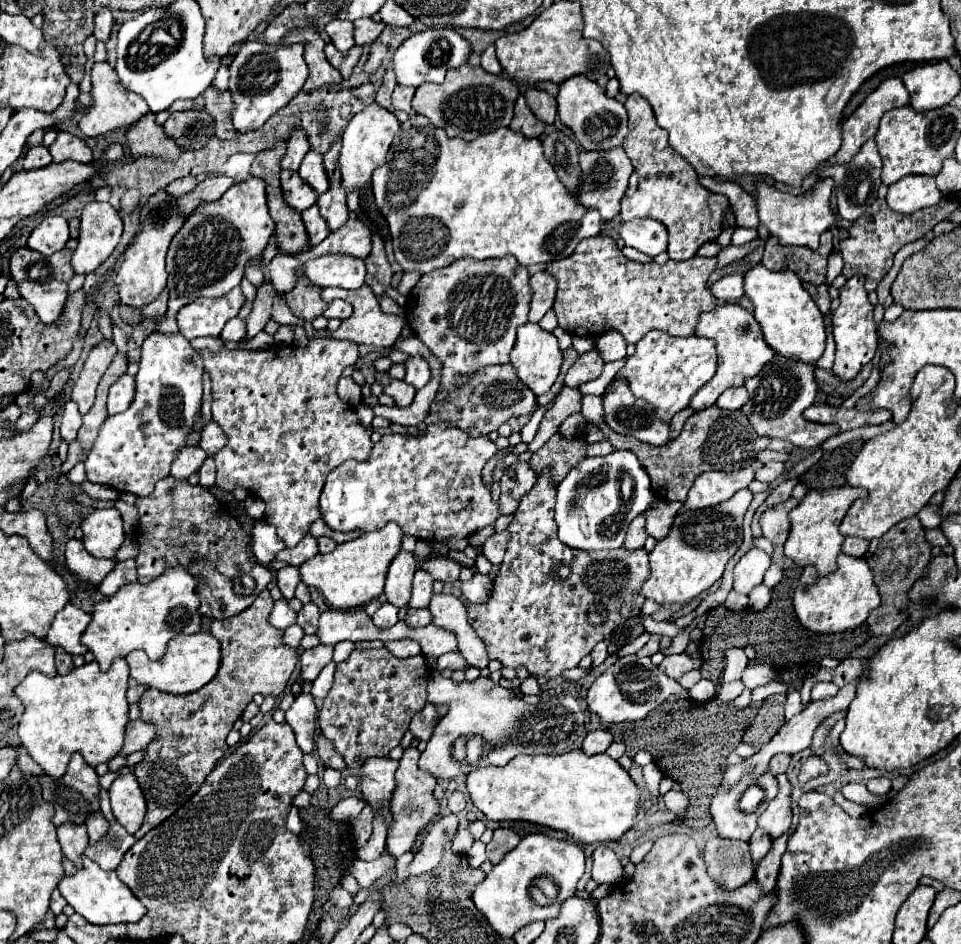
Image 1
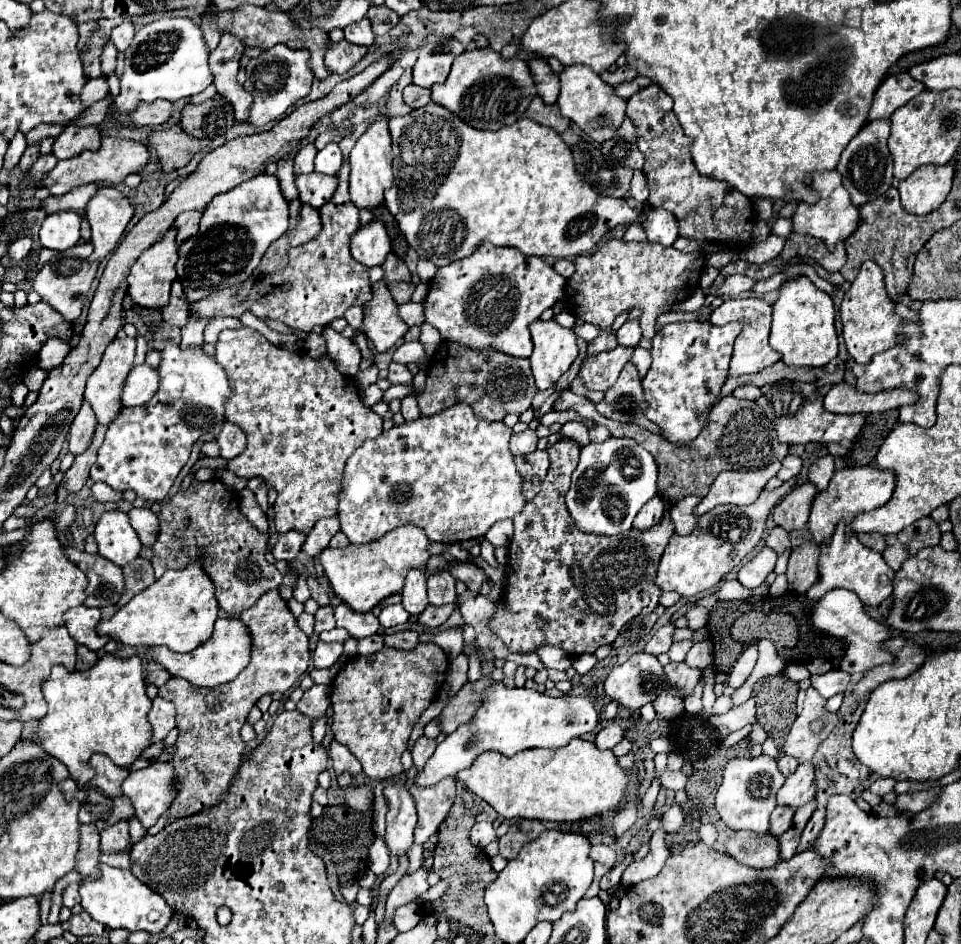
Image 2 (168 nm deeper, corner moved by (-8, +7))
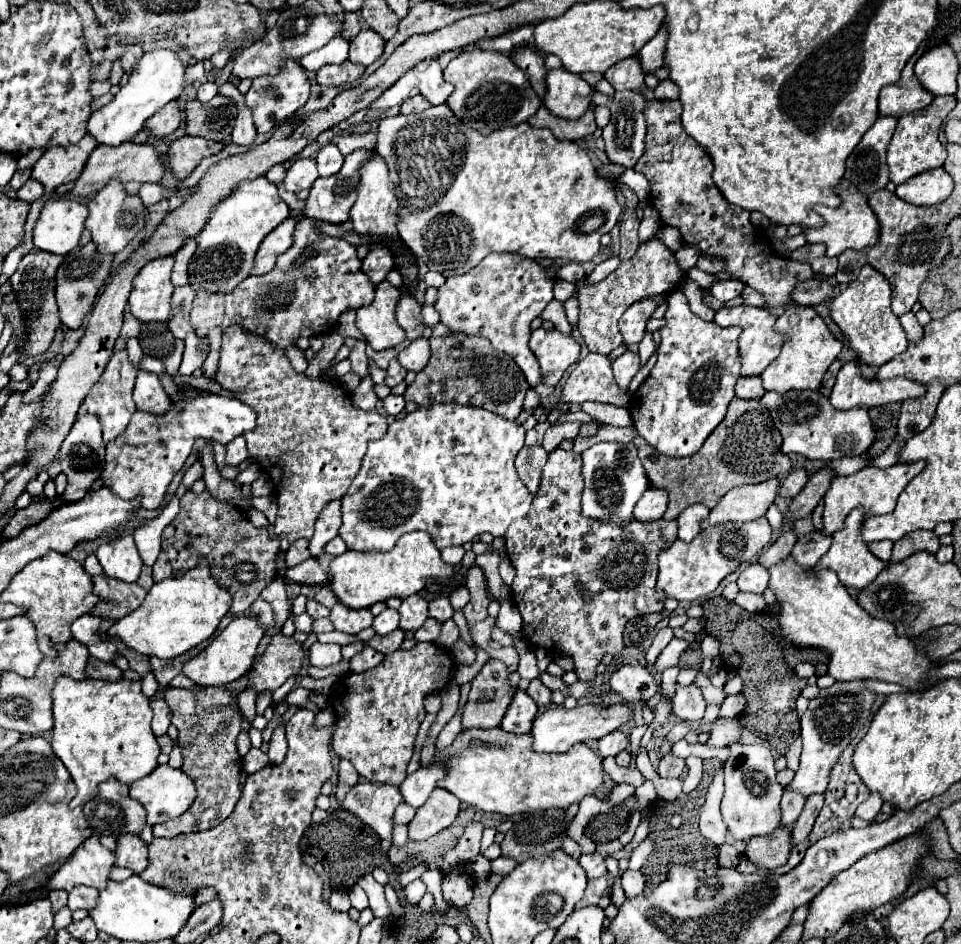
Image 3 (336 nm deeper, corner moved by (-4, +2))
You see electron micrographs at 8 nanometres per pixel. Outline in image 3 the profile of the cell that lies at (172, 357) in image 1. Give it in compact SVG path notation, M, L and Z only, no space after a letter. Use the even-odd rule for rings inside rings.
M182 390L182 396L184 410L178 412L172 406L172 410L164 416L148 416L146 412L138 410L134 412L126 432L108 442L102 480L104 486L110 488L116 496L126 500L142 496L142 508L154 510L162 504L172 478L182 470L196 438L214 440L226 446L232 442L232 438L256 428L256 412L238 398L216 394L192 398L186 390Z

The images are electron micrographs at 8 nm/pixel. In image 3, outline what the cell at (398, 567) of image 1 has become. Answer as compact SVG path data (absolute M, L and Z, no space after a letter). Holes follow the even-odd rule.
M418 594L414 596L408 596L402 600L402 606L400 606L400 628L406 632L406 630L418 630L426 618L428 618L428 602L424 598L420 598Z

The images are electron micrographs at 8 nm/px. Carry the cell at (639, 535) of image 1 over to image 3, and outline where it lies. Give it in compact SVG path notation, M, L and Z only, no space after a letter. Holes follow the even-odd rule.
M650 486L640 502L634 506L634 518L640 520L640 522L652 522L652 520L658 520L662 518L664 510L666 510L666 504L668 504L668 494L666 490L660 490L660 488L654 488Z

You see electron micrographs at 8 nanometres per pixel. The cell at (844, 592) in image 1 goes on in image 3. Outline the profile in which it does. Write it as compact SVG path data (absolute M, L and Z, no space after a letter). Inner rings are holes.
M860 508L852 510L852 512L848 514L846 522L844 522L844 528L838 530L836 534L832 534L832 546L830 546L830 550L820 558L820 562L816 564L814 570L824 570L824 568L836 570L840 582L842 582L846 588L856 588L856 590L866 588L866 586L880 574L880 570L886 568L886 562L882 562L880 558L876 558L876 556L868 550L868 544L864 542L862 534L860 534L860 528L864 526L864 520L866 520L864 510L860 510Z

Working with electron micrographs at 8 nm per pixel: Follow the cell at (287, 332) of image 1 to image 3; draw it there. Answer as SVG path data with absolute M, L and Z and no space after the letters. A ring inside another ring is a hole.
M302 218L294 230L294 244L280 254L276 266L264 276L248 276L232 294L198 290L190 320L196 336L208 338L212 328L240 326L244 332L262 336L272 346L286 350L298 338L328 332L340 314L366 306L374 300L374 286L360 272L356 248L344 240L330 238L316 228L316 220Z

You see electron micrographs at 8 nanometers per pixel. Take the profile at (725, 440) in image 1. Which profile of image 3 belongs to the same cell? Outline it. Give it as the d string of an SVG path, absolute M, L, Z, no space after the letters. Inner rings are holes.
M734 398L728 406L724 422L708 436L704 446L688 458L668 458L656 452L644 438L638 436L634 446L638 448L638 458L644 464L650 484L668 490L670 496L664 518L676 520L684 508L696 502L714 508L732 486L760 484L770 478L780 480L780 476L784 478L790 472L790 458L782 454L782 436L772 418L768 424L768 416L768 408L758 398Z

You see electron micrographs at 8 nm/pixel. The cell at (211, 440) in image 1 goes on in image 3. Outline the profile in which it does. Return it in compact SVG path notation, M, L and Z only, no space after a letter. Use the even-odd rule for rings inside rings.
M238 436L238 438L234 438L234 440L226 446L226 464L228 464L228 466L240 466L246 458L248 458L246 440L244 440L244 436Z

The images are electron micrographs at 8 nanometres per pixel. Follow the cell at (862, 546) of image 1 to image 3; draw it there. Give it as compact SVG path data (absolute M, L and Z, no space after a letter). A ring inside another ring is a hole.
M872 542L872 544L868 544L868 546L870 546L872 554L878 556L880 560L884 560L884 562L890 560L890 554L892 554L892 542Z

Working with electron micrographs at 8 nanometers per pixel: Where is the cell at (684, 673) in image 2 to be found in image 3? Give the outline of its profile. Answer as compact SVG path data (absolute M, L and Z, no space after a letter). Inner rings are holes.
M696 684L678 686L676 696L672 700L672 712L682 722L700 722L704 718L706 702Z

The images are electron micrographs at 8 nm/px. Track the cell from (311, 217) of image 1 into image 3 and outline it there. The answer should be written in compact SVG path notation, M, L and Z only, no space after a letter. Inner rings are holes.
M290 216L276 230L272 230L272 234L268 234L268 238L264 238L264 242L260 244L260 250L256 254L256 266L252 266L252 276L266 274L274 268L276 258L292 246L294 226L296 226L296 218Z

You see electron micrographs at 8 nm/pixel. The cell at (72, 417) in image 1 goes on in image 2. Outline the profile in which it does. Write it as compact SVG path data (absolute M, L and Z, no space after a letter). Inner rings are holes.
M88 401L82 403L78 415L72 421L70 433L68 433L68 443L70 443L70 453L80 455L82 451L86 451L90 447L92 435L94 435L94 427L96 427L96 415L92 411L92 407L88 405Z

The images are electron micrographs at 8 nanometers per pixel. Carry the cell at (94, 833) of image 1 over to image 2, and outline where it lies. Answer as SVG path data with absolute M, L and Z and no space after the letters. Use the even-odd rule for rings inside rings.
M118 821L106 829L100 831L100 849L104 853L110 853L110 851L118 851L118 849L124 849L130 845L130 835L128 835L128 821Z

